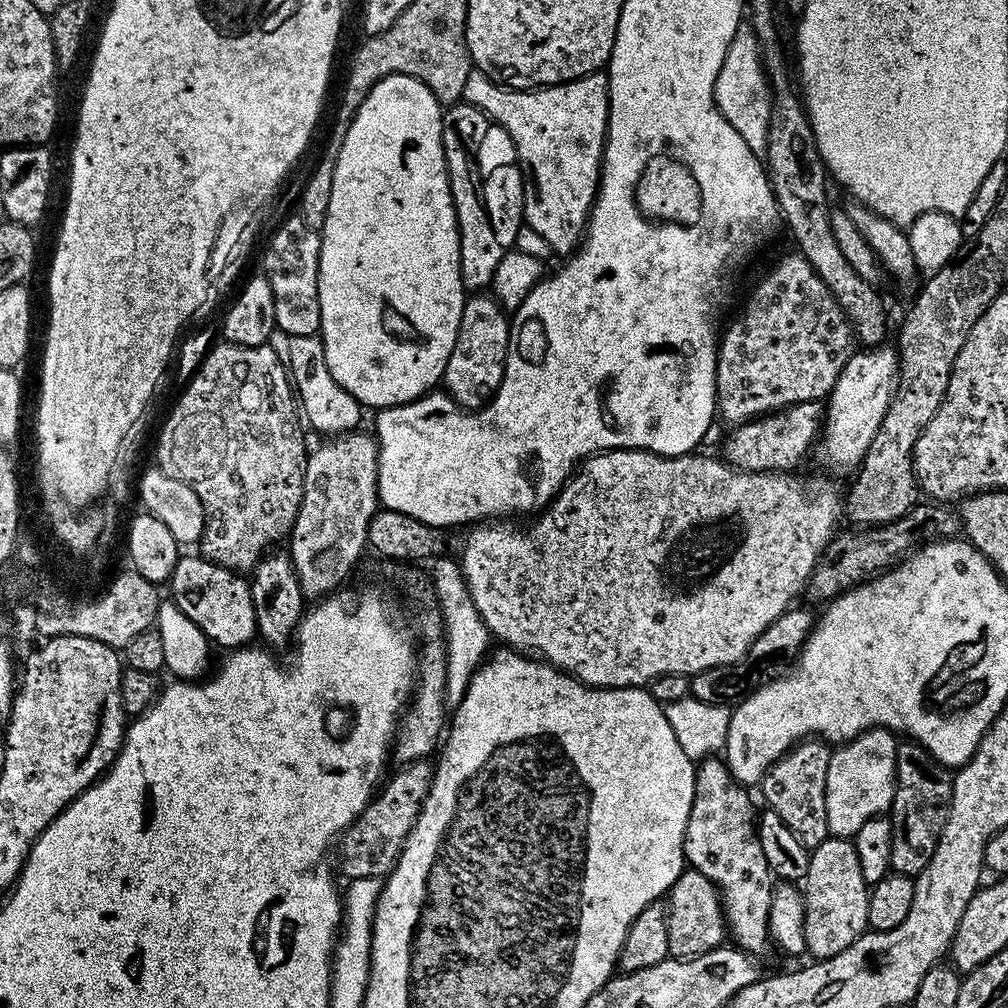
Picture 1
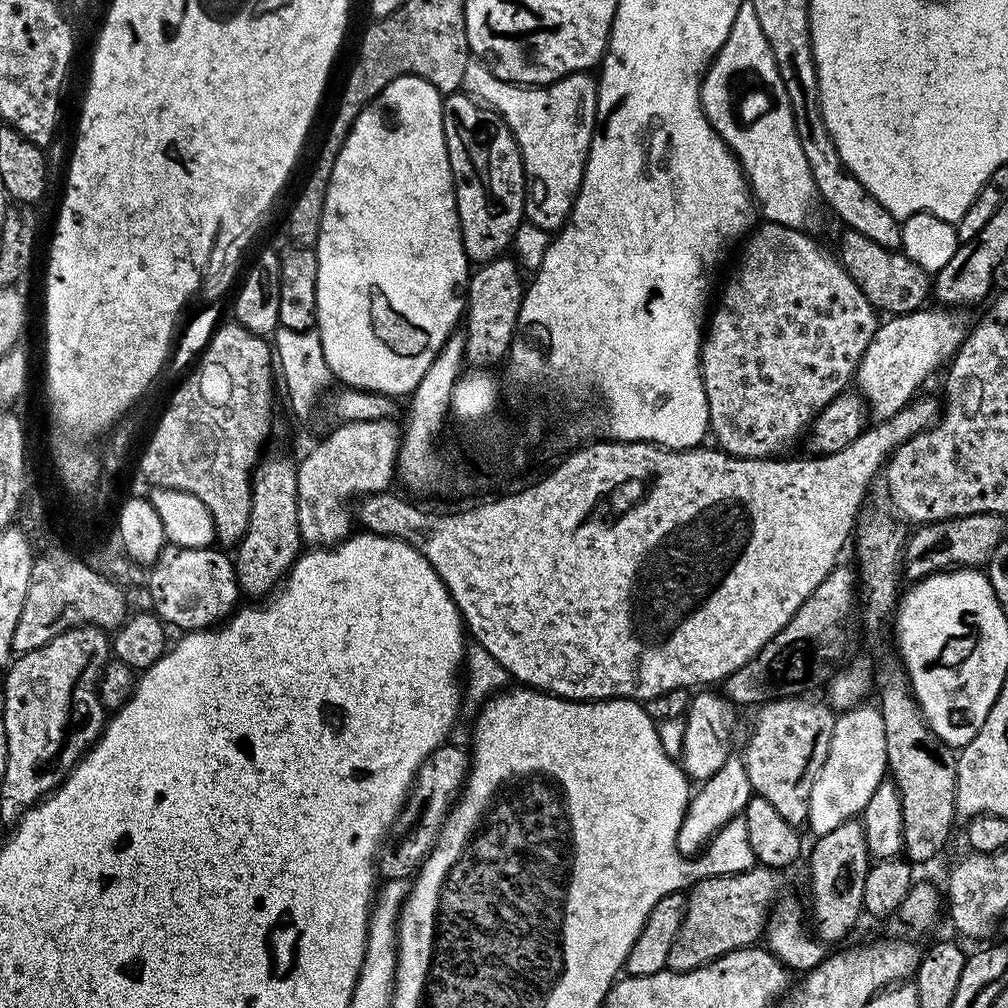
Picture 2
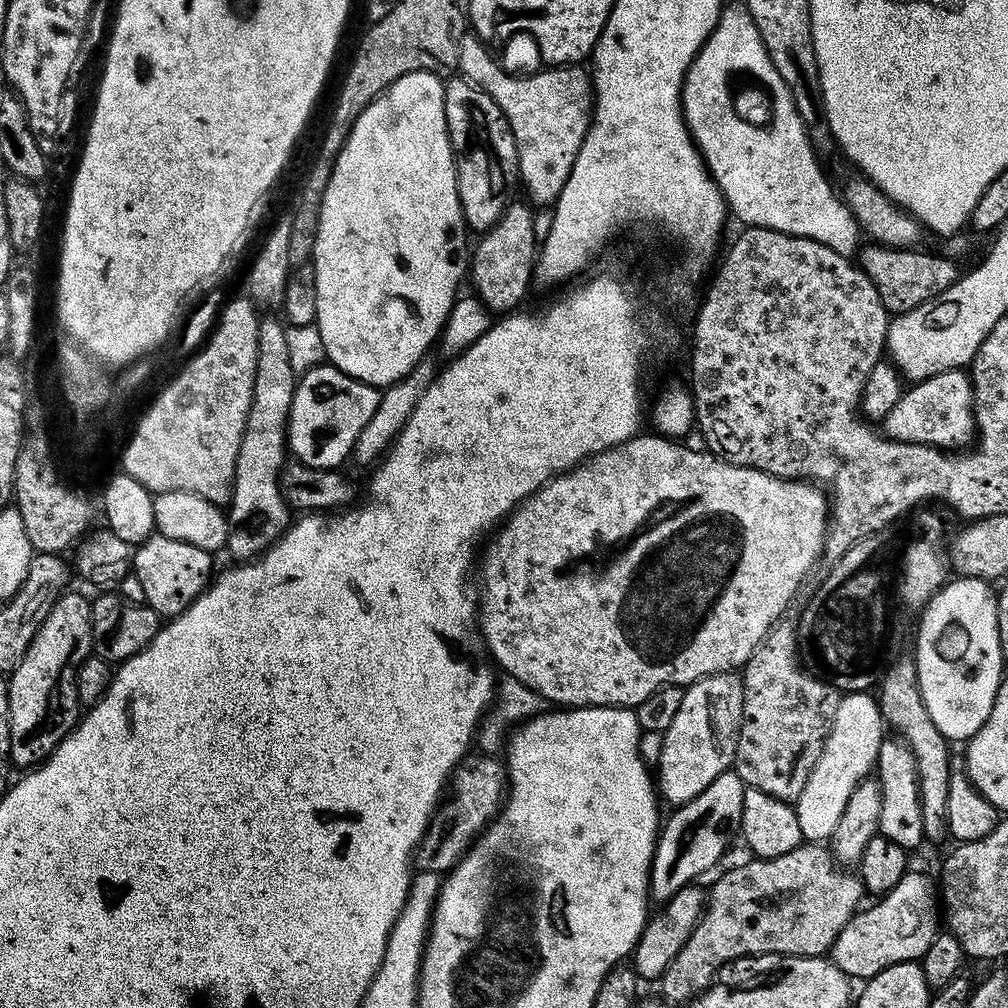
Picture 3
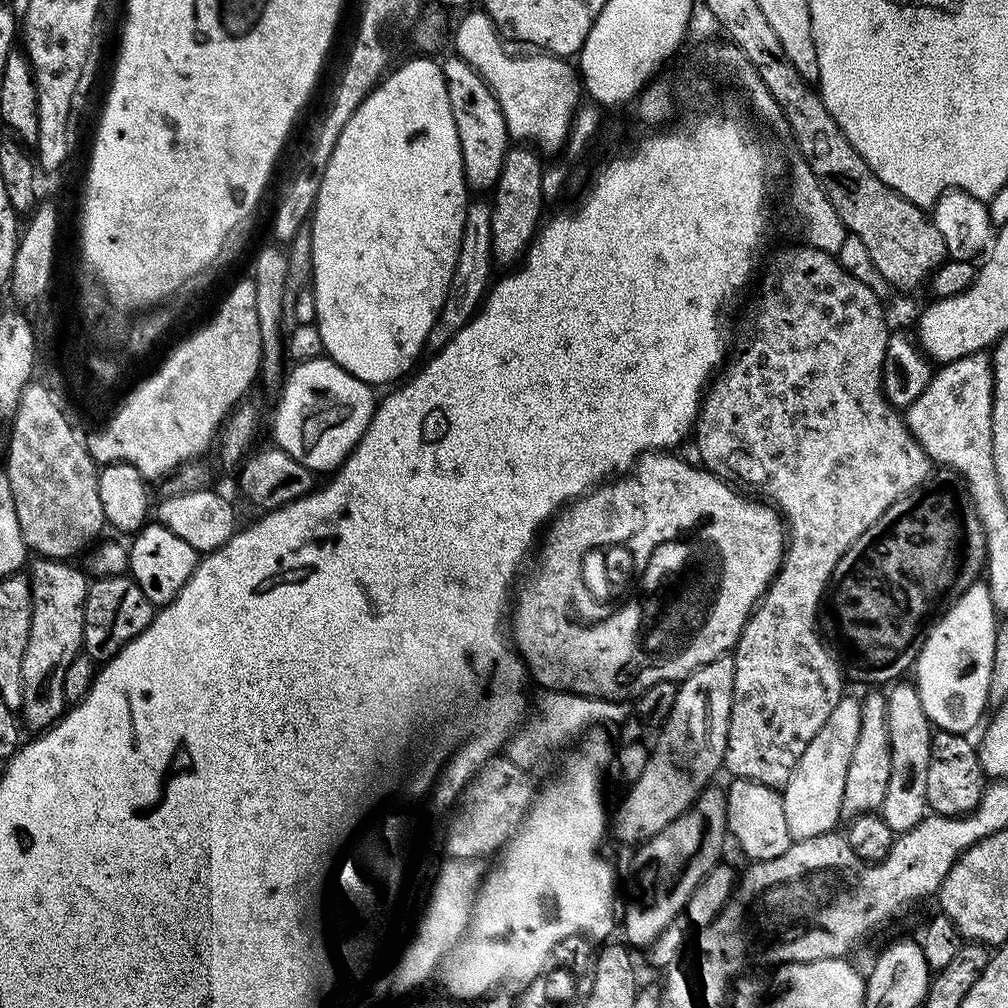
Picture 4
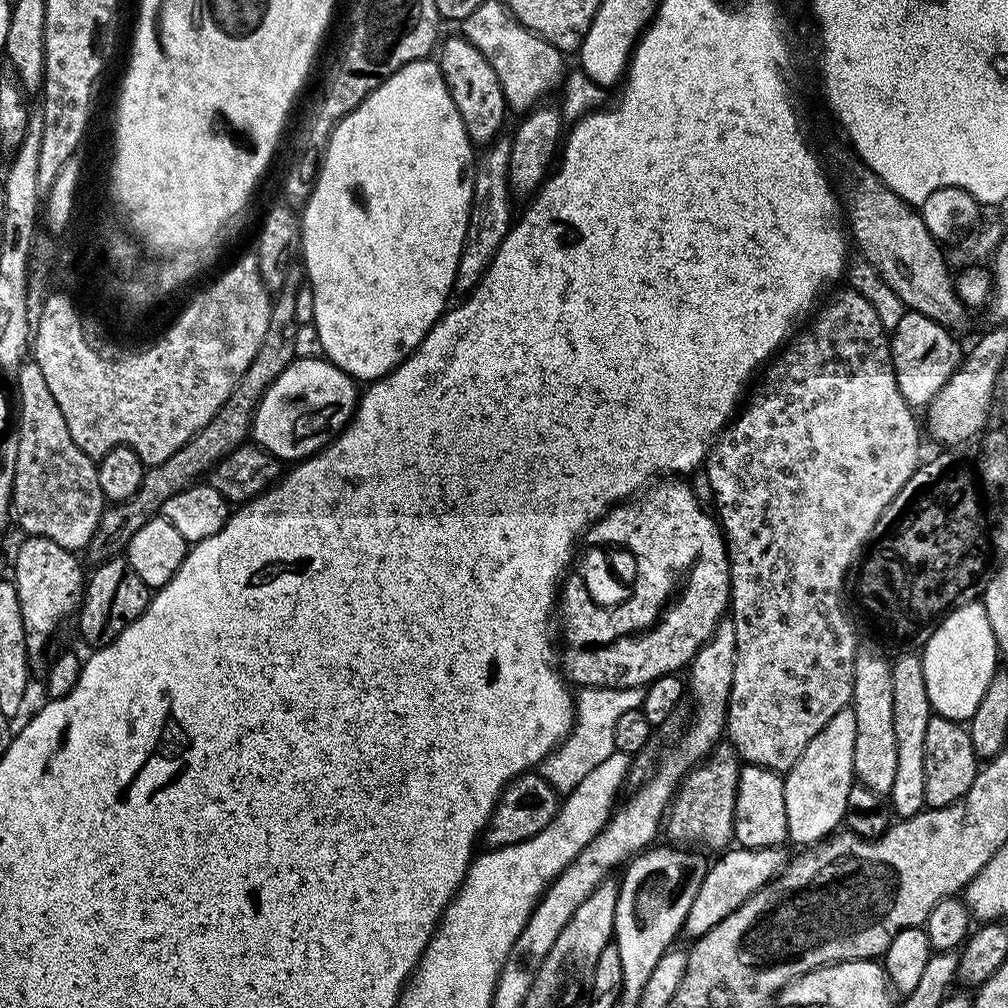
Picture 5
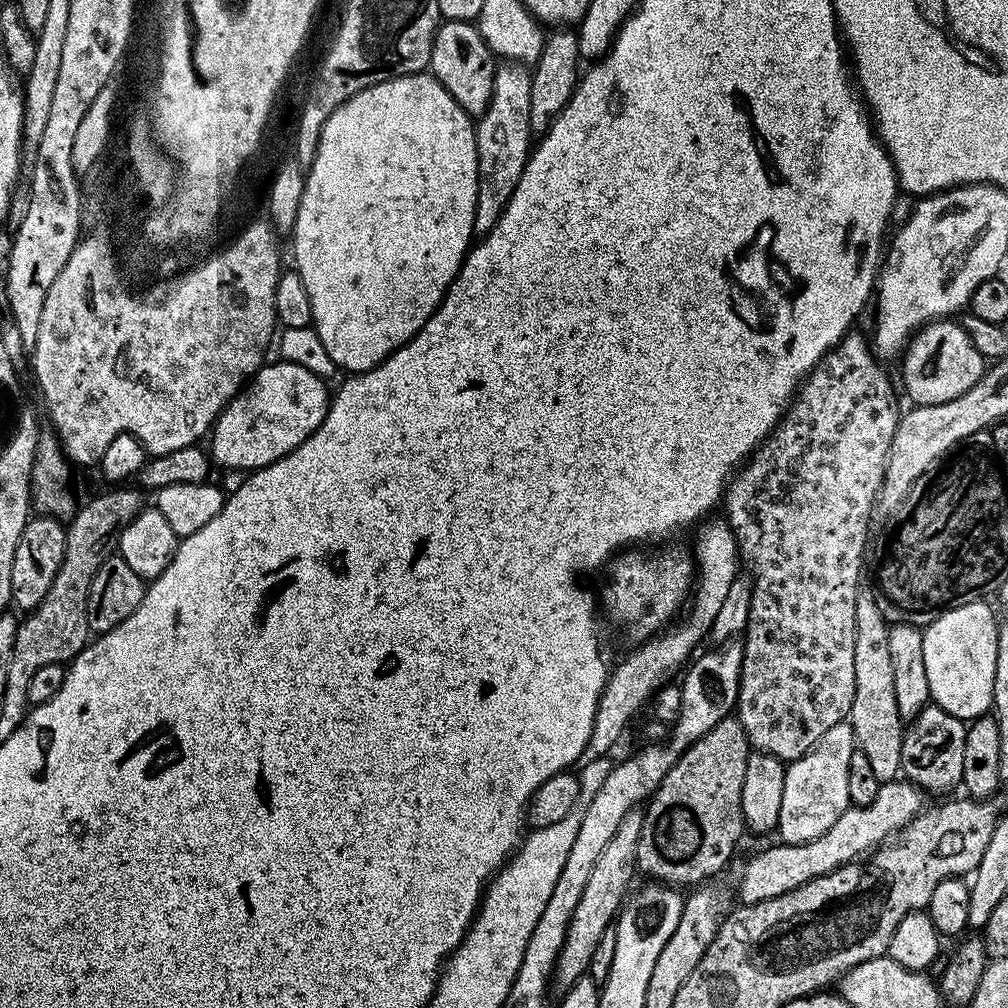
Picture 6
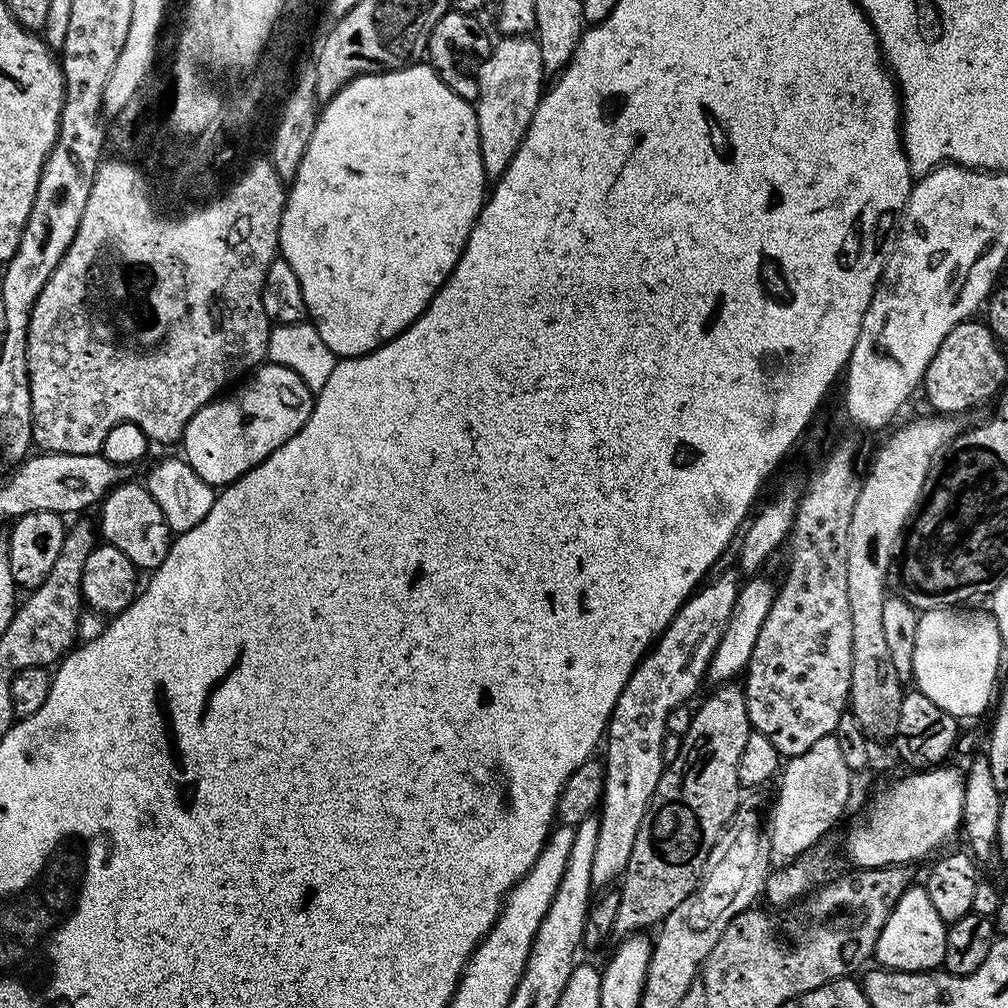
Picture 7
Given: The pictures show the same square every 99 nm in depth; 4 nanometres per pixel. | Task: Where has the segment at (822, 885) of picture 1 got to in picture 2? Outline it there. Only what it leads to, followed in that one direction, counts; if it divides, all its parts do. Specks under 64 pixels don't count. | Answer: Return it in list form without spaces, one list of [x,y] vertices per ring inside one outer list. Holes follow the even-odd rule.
[[[853,818],[842,822],[842,826],[834,826],[834,830],[830,830],[830,834],[822,834],[821,836],[815,837],[814,843],[816,845],[812,848],[812,916],[810,912],[810,920],[816,923],[816,932],[815,935],[819,937],[825,945],[836,946],[839,940],[844,940],[852,932],[852,927],[859,922],[860,916],[864,912],[864,903],[862,902],[862,890],[866,886],[866,874],[868,873],[870,867],[870,857],[868,854],[868,847],[866,846],[866,834],[864,833],[864,825],[859,819]]]

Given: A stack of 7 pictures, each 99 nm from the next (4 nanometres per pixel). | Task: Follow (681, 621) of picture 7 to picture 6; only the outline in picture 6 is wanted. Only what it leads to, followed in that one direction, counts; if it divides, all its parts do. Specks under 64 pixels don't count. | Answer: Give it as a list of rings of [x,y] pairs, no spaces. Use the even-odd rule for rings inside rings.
[[[633,810],[630,814],[626,814],[626,818],[622,818],[622,824],[615,831],[614,838],[610,838],[600,857],[594,861],[590,878],[582,889],[582,898],[574,910],[574,918],[570,918],[570,926],[566,930],[566,942],[562,942],[562,950],[556,959],[554,988],[555,991],[557,988],[557,993],[569,992],[587,973],[590,958],[594,954],[594,946],[598,946],[602,934],[606,934],[606,930],[624,907],[633,887],[632,879],[638,876],[636,866],[638,834],[642,834],[643,821],[643,811]]]

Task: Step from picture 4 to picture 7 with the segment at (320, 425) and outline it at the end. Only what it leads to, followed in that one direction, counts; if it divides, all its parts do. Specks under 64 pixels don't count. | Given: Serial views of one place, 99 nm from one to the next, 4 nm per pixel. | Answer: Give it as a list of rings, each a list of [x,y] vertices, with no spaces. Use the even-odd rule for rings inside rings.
[[[265,362],[255,369],[244,382],[245,384],[233,396],[225,395],[223,398],[212,400],[206,406],[202,406],[202,410],[198,410],[194,418],[190,418],[182,437],[183,459],[187,460],[198,474],[198,478],[202,478],[207,484],[213,486],[233,484],[239,476],[246,474],[266,458],[270,458],[270,454],[274,454],[274,450],[278,450],[282,442],[294,438],[294,434],[298,434],[298,430],[306,426],[312,413],[313,389],[308,388],[306,382],[302,382],[302,378],[298,378],[298,374],[294,374],[294,370],[286,366]]]

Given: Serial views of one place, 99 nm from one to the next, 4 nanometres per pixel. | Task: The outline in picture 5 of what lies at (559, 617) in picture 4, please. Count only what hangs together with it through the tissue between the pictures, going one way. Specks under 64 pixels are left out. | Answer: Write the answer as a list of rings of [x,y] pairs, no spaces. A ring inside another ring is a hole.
[[[711,511],[704,515],[704,562],[696,568],[694,584],[690,584],[690,592],[686,592],[684,600],[672,608],[668,613],[668,620],[664,624],[657,621],[648,631],[630,636],[618,637],[606,645],[572,645],[565,643],[562,648],[562,672],[573,685],[608,688],[644,688],[651,680],[660,676],[671,676],[681,671],[680,667],[691,665],[696,652],[712,635],[720,621],[725,619],[730,608],[732,594],[732,575],[728,572],[728,546],[724,533],[718,523],[717,517]]]

